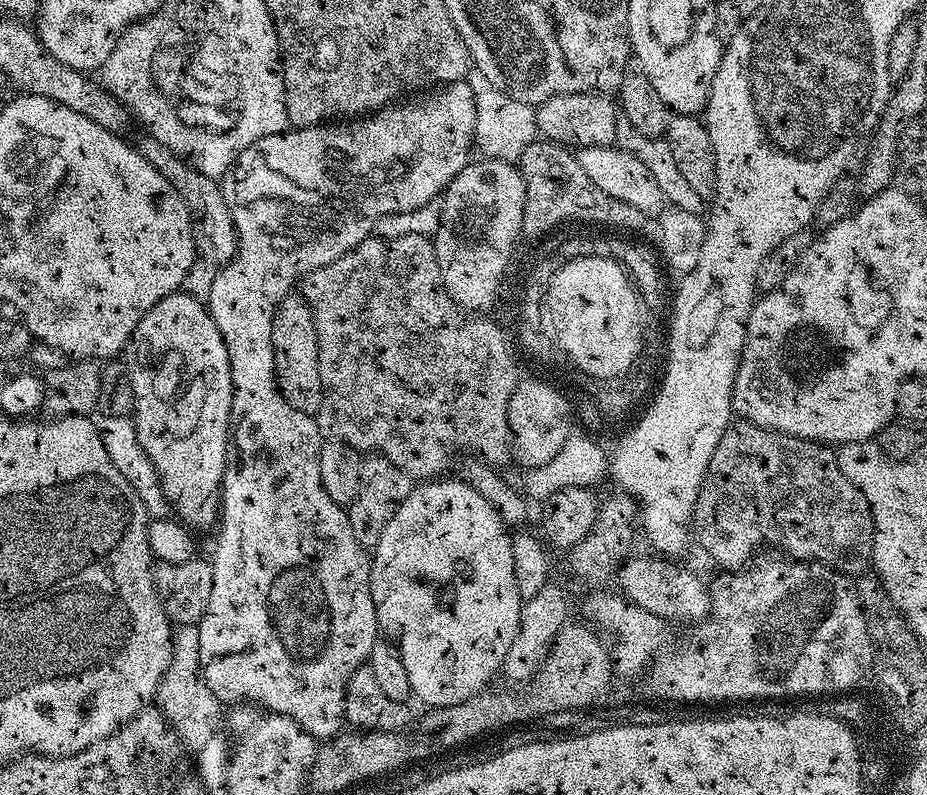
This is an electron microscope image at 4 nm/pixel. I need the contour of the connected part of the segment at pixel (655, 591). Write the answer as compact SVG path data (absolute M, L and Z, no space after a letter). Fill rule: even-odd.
M636 556L625 559L614 573L615 583L620 583L619 591L629 604L642 606L650 610L658 619L676 624L695 626L708 617L710 610L709 585L696 572L688 568L679 568L679 563L668 558Z

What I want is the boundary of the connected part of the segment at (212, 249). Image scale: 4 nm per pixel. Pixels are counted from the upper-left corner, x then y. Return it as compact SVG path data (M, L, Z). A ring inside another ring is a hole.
M159 135L144 136L140 141L135 141L134 147L142 154L142 158L146 158L146 162L150 162L150 166L154 166L154 170L158 170L158 174L162 174L162 178L166 178L166 182L170 182L170 186L174 186L174 190L178 190L186 202L197 257L215 266L223 266L235 258L236 227L226 206L221 181L215 176L202 174L202 170L194 170L194 166L167 148L160 141Z

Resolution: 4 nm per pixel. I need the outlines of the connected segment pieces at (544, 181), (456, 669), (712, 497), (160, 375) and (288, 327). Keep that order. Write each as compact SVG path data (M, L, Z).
M537 138L530 146L526 146L526 150L522 150L518 167L526 182L527 227L529 232L537 234L539 238L544 238L551 228L567 220L593 220L596 224L611 224L616 230L623 225L635 225L641 229L645 227L646 218L642 210L634 210L630 202L602 194L602 190L590 182L586 170L578 166L575 155L562 144Z
M437 478L431 482L420 482L412 489L412 493L398 506L394 518L386 522L386 530L382 530L382 538L371 553L372 561L372 597L379 631L387 639L393 641L402 654L402 663L406 666L406 675L410 678L412 695L421 700L428 708L445 708L466 702L471 696L489 687L488 679L495 672L501 671L506 654L510 650L510 642L514 642L514 634L518 634L521 599L518 594L518 582L514 582L514 554L512 553L512 536L509 525L500 516L499 508L495 508L476 488L472 488L463 479L448 480Z
M743 418L729 424L714 450L714 458L710 458L710 466L706 466L691 527L695 543L700 543L701 550L720 570L743 569L759 548L769 544L772 550L779 550L797 562L815 562L835 572L860 574L871 565L876 537L872 511L862 490L842 474L836 452L829 445L787 436Z
M183 290L172 292L166 298L159 300L154 306L150 306L150 310L146 310L142 322L138 322L132 339L128 341L126 363L128 365L128 373L130 374L130 382L134 386L134 406L132 407L131 419L136 425L136 438L146 454L146 458L150 460L154 466L154 470L158 474L160 488L164 491L164 497L167 498L171 511L173 513L177 512L175 515L189 529L208 528L211 524L213 527L218 520L220 490L224 482L224 463L228 461L230 455L230 421L232 419L230 358L228 357L226 346L222 342L222 334L218 330L218 326L214 326L212 316L208 313L208 309L203 303L188 296Z
M290 294L277 308L272 323L276 387L298 410L314 414L322 402L322 378L318 378L318 334L314 330L314 314L304 297Z

